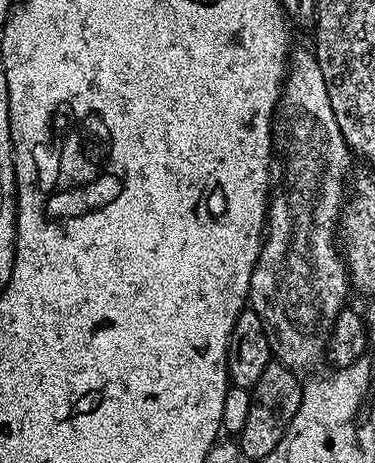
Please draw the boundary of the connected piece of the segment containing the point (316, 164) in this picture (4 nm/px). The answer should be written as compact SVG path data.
M295 46L291 49L287 78L283 82L283 91L279 93L279 104L275 107L275 121L271 124L271 143L274 155L277 157L277 183L274 185L267 205L267 227L263 238L263 249L257 258L257 266L253 270L249 308L250 311L256 312L259 315L261 322L265 326L265 334L269 338L272 357L278 363L284 364L286 368L291 369L292 372L304 374L303 372L313 371L319 363L324 363L327 354L327 343L331 341L331 331L335 325L335 320L348 307L347 291L352 291L353 288L351 278L347 274L347 261L343 259L343 253L340 245L337 243L339 221L345 207L345 195L343 196L343 191L346 188L348 191L349 188L347 171L351 168L353 153L347 147L345 138L341 134L341 126L337 126L337 114L333 114L333 106L329 102L329 90L325 86L325 74L321 74L321 66L310 47L299 48L299 46Z

